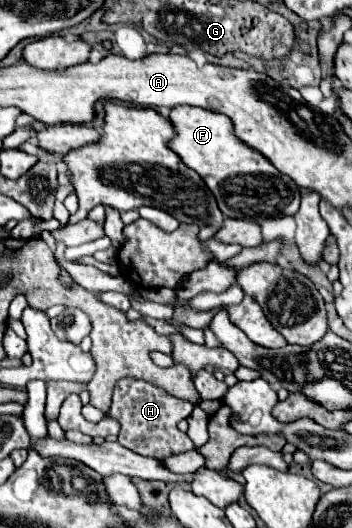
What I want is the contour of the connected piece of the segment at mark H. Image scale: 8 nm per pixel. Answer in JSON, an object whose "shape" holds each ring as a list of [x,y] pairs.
{"shape":[[[122,378],[114,388],[114,398],[108,416],[120,422],[118,442],[142,456],[154,456],[162,460],[194,448],[188,434],[178,430],[180,420],[190,416],[190,402],[170,396],[161,388],[144,380]]]}

